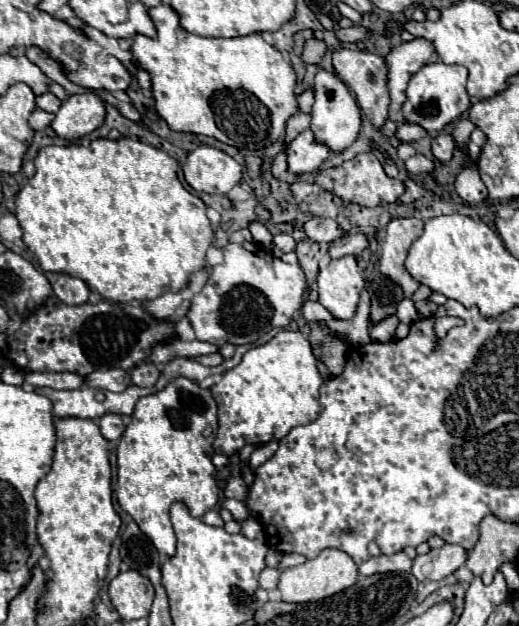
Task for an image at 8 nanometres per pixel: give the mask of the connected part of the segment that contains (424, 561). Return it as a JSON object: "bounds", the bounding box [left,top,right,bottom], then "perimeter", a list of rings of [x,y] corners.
{"bounds":[411,544,467,580],"perimeter":[[[445,544],[443,548],[431,550],[425,556],[417,556],[413,560],[411,574],[419,580],[443,580],[453,574],[467,560],[467,552],[459,544]]]}

